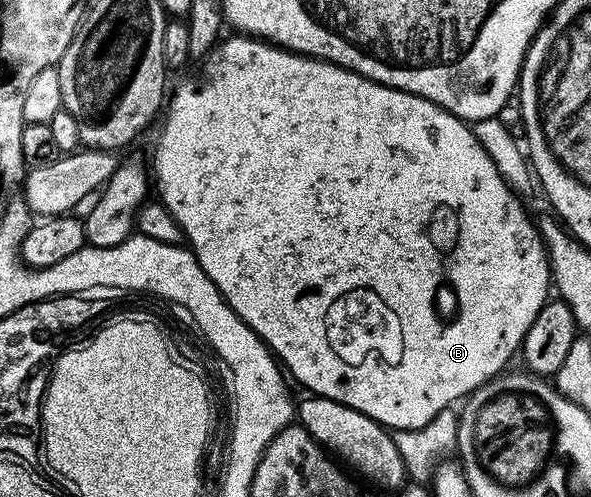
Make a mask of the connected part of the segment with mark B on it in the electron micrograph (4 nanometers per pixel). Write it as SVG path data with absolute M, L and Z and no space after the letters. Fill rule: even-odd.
M224 37L222 41L206 51L204 58L207 59L204 60L203 67L196 72L195 78L185 79L176 90L174 87L170 91L169 101L166 103L165 113L161 118L163 131L160 132L159 139L155 142L155 170L153 166L153 174L154 177L155 174L159 177L160 195L158 194L158 197L176 222L179 223L186 241L188 243L191 241L189 249L198 260L199 267L203 269L205 276L209 276L209 280L213 280L213 284L217 284L221 296L225 296L225 300L233 308L233 312L237 312L237 316L241 320L245 320L247 327L266 344L267 349L282 363L286 373L292 379L295 377L312 395L337 400L341 404L369 416L384 428L390 428L392 431L421 428L425 424L429 424L429 420L433 420L433 416L437 416L437 412L454 407L455 401L458 403L460 400L466 399L475 393L478 386L485 385L491 378L499 377L508 369L507 361L514 354L516 357L520 353L523 337L529 332L533 320L537 320L537 312L541 312L543 305L548 302L550 294L547 293L552 293L553 290L551 261L548 258L547 247L543 243L539 229L533 221L532 215L527 215L527 210L523 207L524 199L507 185L501 172L497 170L497 164L493 164L489 152L485 152L485 148L481 148L474 129L456 114L450 114L448 110L441 109L437 104L433 104L421 96L398 90L392 86L382 86L379 82L369 80L357 72L346 70L345 67L332 62L322 62L319 58L308 58L305 54L295 54L291 50L283 49L282 46L272 46L271 43L265 42L261 38L234 37ZM442 286L448 286L451 289L451 294L455 297L455 306L459 309L452 316L451 322L442 322L438 312L433 310L433 302Z

